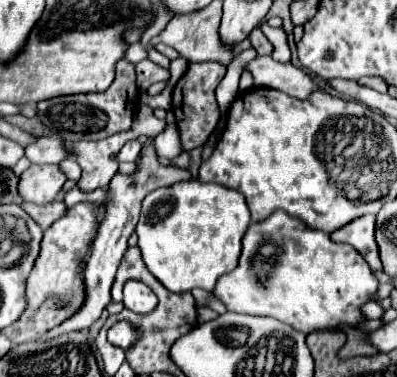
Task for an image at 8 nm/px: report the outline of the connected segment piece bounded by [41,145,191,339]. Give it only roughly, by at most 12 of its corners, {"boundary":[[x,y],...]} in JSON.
{"boundary":[[145,147],[131,177],[107,187],[105,217],[85,267],[85,303],[41,339],[85,331],[111,285],[143,197],[191,179]]}

